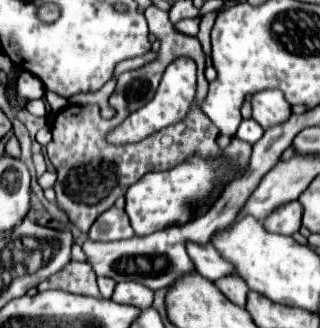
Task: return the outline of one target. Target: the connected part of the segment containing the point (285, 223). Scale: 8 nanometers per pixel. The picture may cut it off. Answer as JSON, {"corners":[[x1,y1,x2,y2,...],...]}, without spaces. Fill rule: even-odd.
{"corners":[[298,200,294,204,286,204,284,208,278,208,276,214,264,220,264,228,268,232,276,232,284,236,292,236,294,232,300,230,300,226,302,226,302,208]]}

